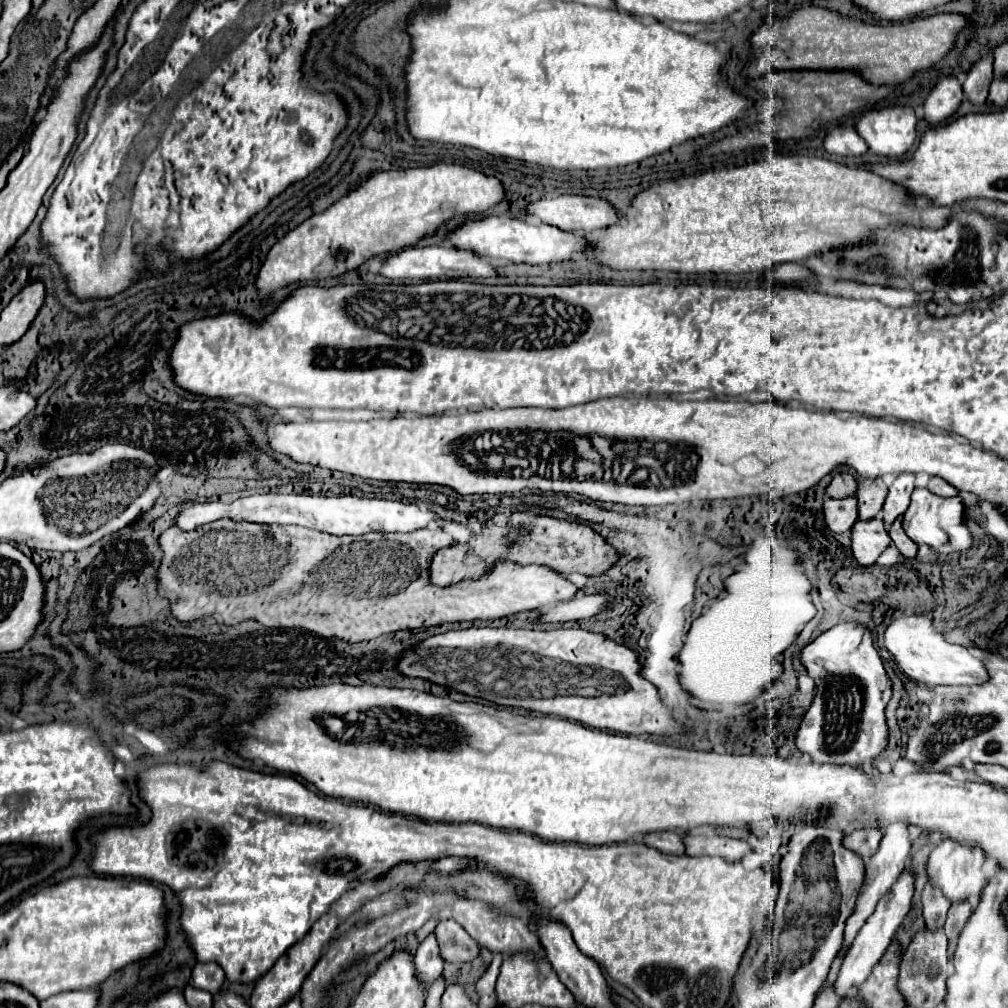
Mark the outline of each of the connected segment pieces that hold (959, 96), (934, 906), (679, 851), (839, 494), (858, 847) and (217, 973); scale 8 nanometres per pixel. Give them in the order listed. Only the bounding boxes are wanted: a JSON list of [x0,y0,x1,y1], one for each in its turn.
[[925,77,963,125],[923,885,949,931],[643,831,685,855],[825,473,857,499],[843,831,883,861],[189,963,225,995]]

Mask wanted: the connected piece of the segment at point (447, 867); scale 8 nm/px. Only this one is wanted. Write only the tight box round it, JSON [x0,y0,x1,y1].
[433,857,467,875]

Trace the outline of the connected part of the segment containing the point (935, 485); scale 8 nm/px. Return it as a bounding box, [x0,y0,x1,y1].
[927,477,959,497]

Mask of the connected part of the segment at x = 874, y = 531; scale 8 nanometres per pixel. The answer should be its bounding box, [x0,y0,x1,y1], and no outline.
[851,519,891,567]

